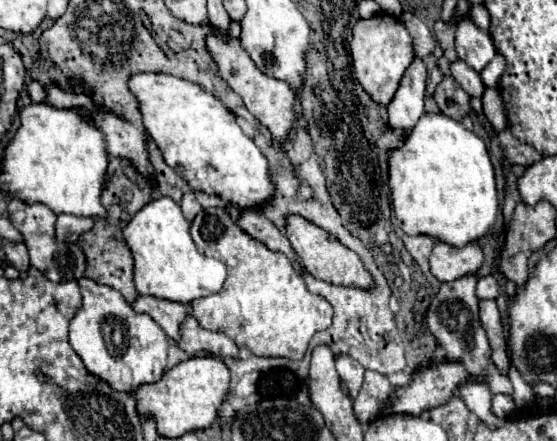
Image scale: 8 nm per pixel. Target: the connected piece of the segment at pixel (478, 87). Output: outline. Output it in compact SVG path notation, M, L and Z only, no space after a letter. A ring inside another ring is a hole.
M456 60L451 64L450 71L454 79L470 96L480 98L484 92L484 84L480 74L469 67L464 61Z

